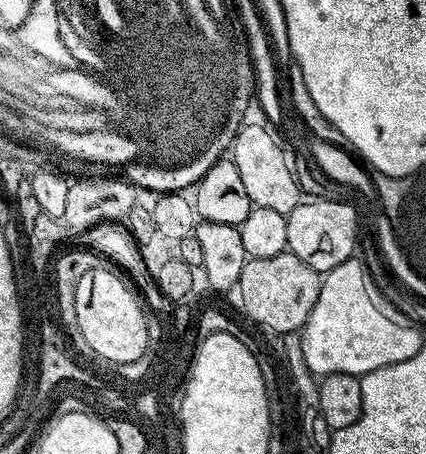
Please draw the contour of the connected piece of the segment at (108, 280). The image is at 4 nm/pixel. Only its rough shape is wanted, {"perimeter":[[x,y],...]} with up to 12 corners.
{"perimeter":[[115,269],[77,281],[75,329],[106,360],[139,360],[141,299]]}

